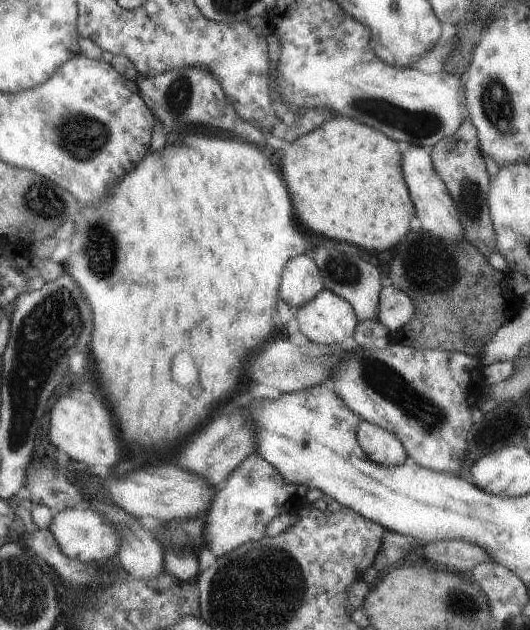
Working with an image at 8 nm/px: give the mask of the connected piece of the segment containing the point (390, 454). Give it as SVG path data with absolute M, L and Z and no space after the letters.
M359 420L355 440L365 456L374 463L392 467L408 461L403 445L392 433L377 425Z

